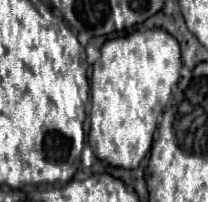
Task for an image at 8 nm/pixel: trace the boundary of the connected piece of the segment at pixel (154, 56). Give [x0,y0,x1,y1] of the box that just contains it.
[89,28,181,168]

